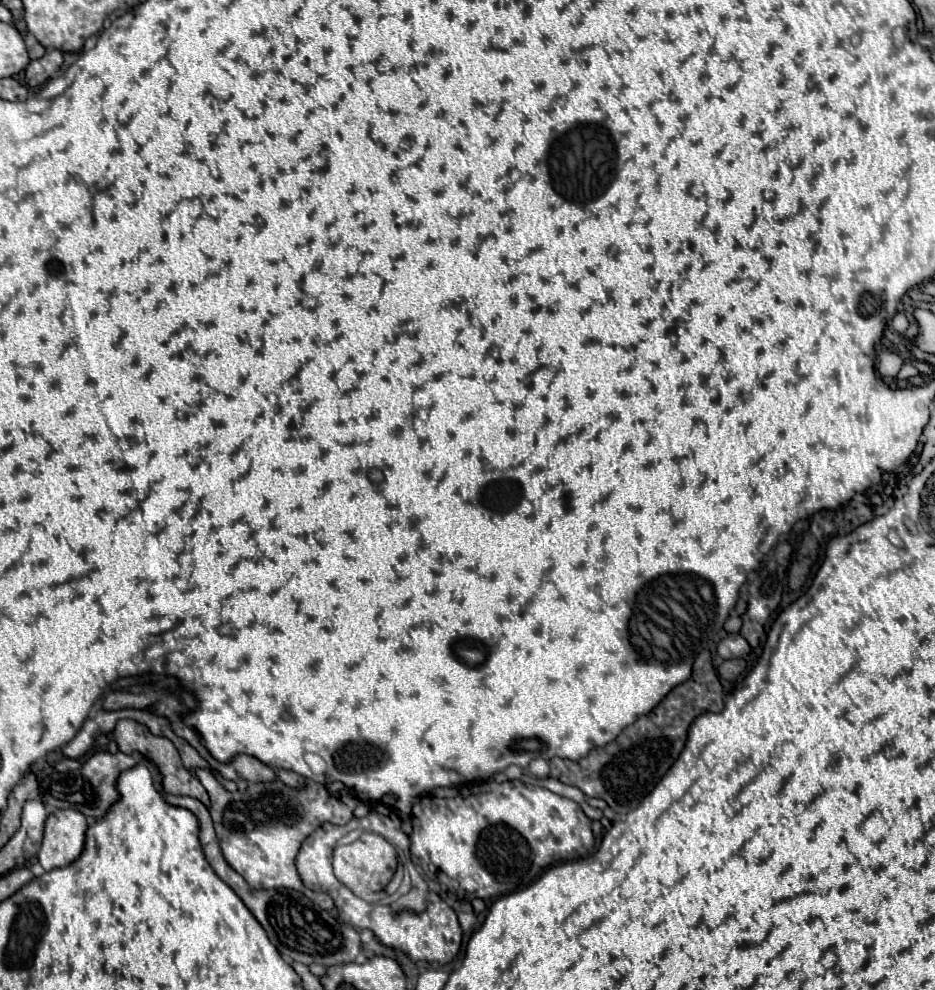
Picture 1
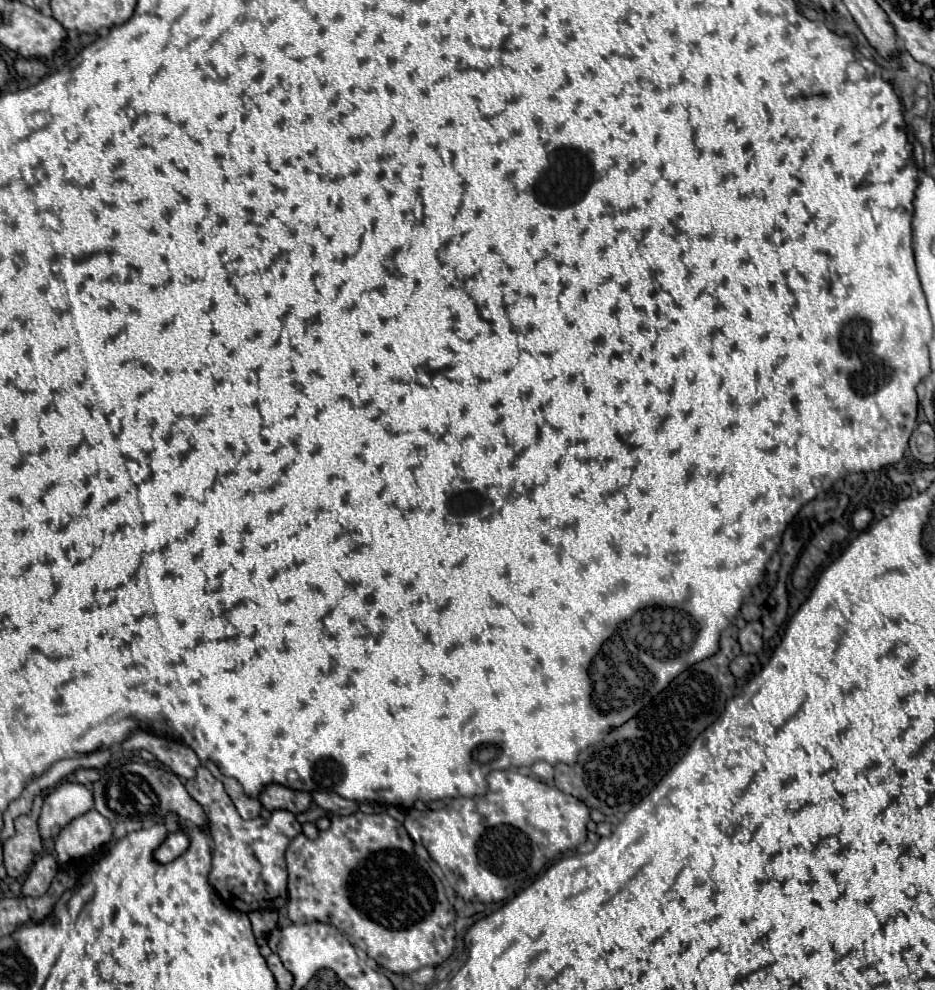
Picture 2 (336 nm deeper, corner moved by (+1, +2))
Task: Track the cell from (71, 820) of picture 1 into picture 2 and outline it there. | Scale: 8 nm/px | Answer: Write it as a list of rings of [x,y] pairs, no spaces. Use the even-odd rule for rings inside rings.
[[[89,811],[77,819],[73,819],[57,837],[55,851],[59,863],[69,863],[71,859],[81,859],[91,855],[99,847],[111,841],[113,829],[109,819],[105,819],[99,811]]]

